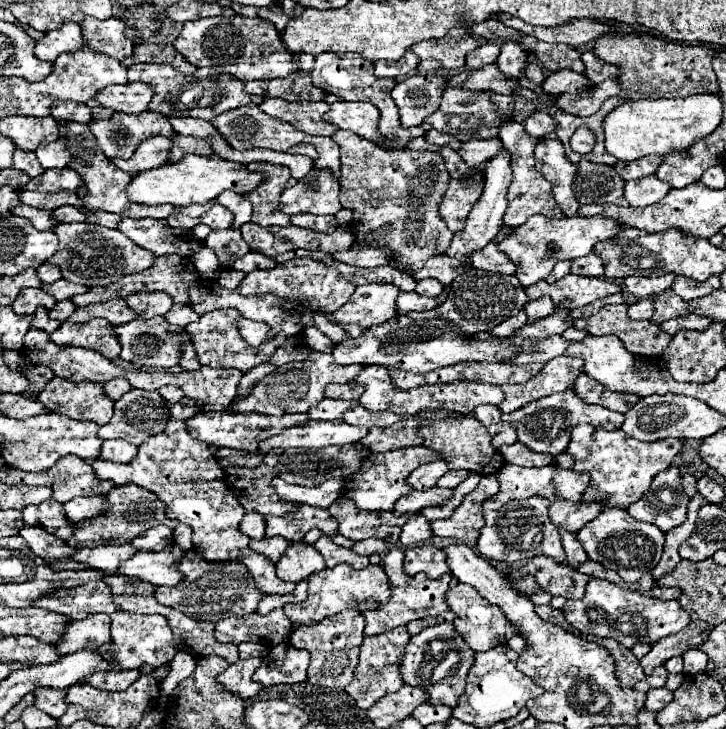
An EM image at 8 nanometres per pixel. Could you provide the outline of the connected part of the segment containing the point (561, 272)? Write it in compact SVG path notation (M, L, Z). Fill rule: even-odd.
M560 261L560 263L556 263L556 267L552 269L552 273L546 277L546 281L552 285L552 283L556 283L558 279L562 279L566 273L570 273L570 261Z

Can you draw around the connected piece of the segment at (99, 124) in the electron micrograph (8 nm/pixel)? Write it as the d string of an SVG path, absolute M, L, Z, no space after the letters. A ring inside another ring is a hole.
M144 111L138 115L114 113L106 121L92 121L90 131L96 137L98 147L110 159L130 159L136 147L154 135L174 135L170 121L152 111Z

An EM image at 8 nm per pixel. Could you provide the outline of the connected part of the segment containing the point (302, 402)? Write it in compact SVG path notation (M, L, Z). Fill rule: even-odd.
M312 351L308 361L302 361L298 369L290 371L276 371L266 375L262 381L252 387L248 397L242 399L242 403L232 403L230 409L236 413L260 413L260 415L284 415L284 413L306 413L312 405L324 399L324 387L328 383L348 383L360 373L362 365L338 365L332 355Z

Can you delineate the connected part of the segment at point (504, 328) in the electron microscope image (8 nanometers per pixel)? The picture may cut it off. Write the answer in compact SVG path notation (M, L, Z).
M520 311L516 317L510 317L510 319L506 319L504 323L496 325L496 327L492 329L492 335L504 339L504 337L510 337L516 329L520 329L520 327L524 327L524 325L526 325L526 313Z

